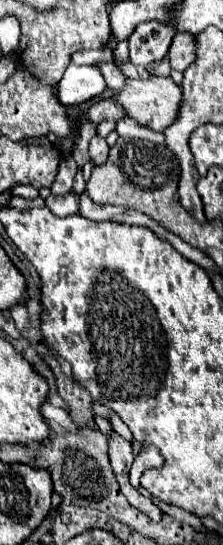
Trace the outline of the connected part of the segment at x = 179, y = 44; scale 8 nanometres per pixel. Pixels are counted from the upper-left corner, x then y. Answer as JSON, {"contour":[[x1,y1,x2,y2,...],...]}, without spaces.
{"contour":[[177,33,167,57,169,57,171,69,177,69,177,71,183,71,187,65,191,65,195,59,195,35]]}

